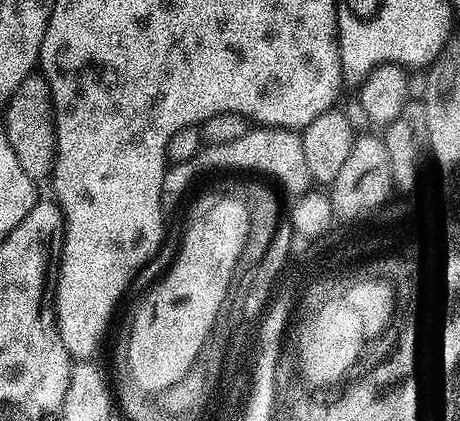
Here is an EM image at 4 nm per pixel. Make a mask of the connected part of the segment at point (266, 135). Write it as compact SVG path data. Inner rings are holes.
M267 126L253 127L249 132L242 135L242 138L235 139L234 142L222 142L221 144L211 144L201 147L200 153L192 160L186 162L178 162L172 164L165 171L162 178L162 198L166 202L172 200L180 200L184 196L184 191L192 184L192 179L199 172L261 172L264 176L269 176L272 180L277 180L286 191L289 192L289 197L295 198L301 196L304 192L309 191L313 187L314 181L310 174L310 169L306 166L306 157L302 150L302 135L299 131L291 128L269 128Z

